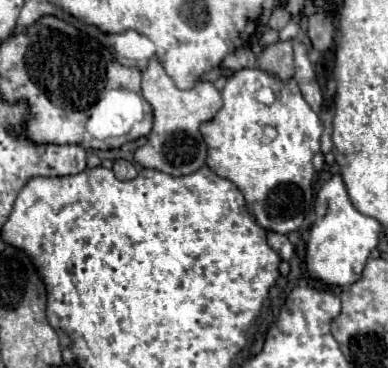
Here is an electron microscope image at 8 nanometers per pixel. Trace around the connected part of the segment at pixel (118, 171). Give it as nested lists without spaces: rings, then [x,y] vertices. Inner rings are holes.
[[[117,159],[113,163],[113,173],[117,179],[125,181],[125,179],[135,179],[137,177],[137,169],[131,161],[125,161],[125,159]]]

